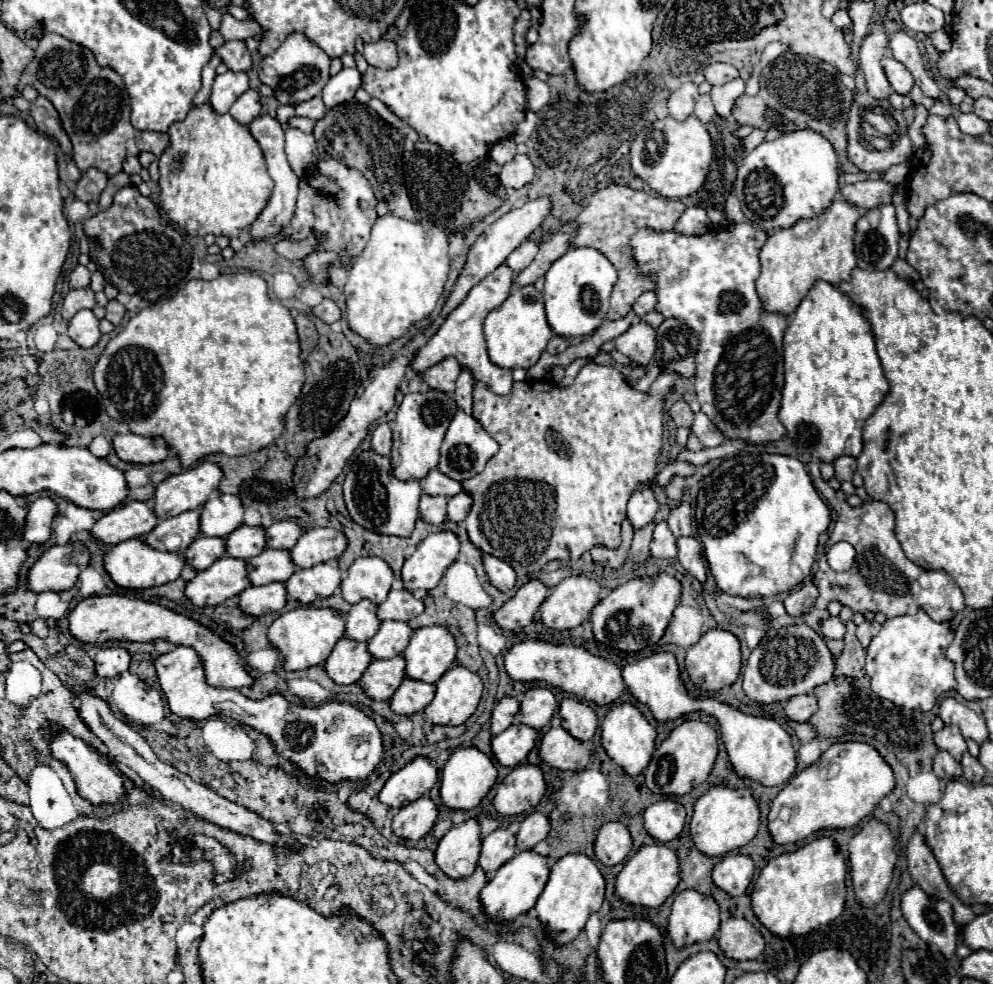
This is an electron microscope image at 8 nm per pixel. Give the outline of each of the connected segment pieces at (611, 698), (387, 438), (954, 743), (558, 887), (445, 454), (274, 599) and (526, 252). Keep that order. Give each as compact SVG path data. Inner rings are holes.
M525 640L509 648L505 654L505 670L511 680L517 682L547 682L549 686L561 688L583 700L605 706L615 702L625 690L621 670L605 658L589 654L579 646L553 646L541 640Z
M379 424L373 430L371 450L381 454L381 456L389 456L391 454L391 428L389 428L389 424Z
M945 726L941 732L935 732L933 740L935 740L935 744L937 744L939 750L949 752L955 760L961 760L963 752L967 750L965 740L963 740L959 728L955 728L955 726Z
M567 854L551 866L549 880L535 904L537 918L539 918L541 926L545 928L547 936L555 944L565 946L579 936L579 932L583 930L589 916L593 912L599 912L599 908L603 904L603 894L605 894L605 880L603 880L597 864L591 858L587 858L585 854Z
M459 410L459 412L453 416L453 420L451 420L451 424L449 424L449 428L447 428L447 434L445 434L445 438L443 438L441 458L439 458L439 466L437 466L437 468L439 468L445 476L449 476L449 478L453 478L453 480L457 480L457 482L463 482L463 480L469 480L469 478L477 476L477 474L485 468L487 460L489 460L497 450L499 450L499 444L485 432L485 428L483 428L473 416L467 416L463 410Z
M271 582L263 586L249 586L239 596L239 610L247 616L263 616L267 612L277 612L285 606L287 590L285 584Z
M525 240L521 246L517 246L505 260L505 266L509 266L513 272L521 272L523 268L527 268L531 264L531 260L535 258L539 246L535 242Z

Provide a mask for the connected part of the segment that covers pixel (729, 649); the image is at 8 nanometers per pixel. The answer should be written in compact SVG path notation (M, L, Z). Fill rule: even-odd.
M709 630L701 636L701 640L687 650L685 656L685 668L689 674L689 680L703 692L719 692L727 686L731 686L741 670L741 652L739 652L739 640L727 632L727 630Z

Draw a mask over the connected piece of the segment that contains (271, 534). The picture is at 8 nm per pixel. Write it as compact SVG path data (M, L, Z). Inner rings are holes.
M281 520L281 522L271 524L265 530L265 536L267 536L267 548L291 550L295 546L297 538L301 536L301 528L291 520Z

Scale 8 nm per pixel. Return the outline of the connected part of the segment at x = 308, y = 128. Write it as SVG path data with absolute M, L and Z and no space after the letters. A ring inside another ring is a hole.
M295 116L295 118L291 118L291 120L289 120L289 126L291 126L291 128L297 128L297 130L301 130L301 132L305 132L305 134L311 134L311 132L313 132L315 122L313 122L313 120L309 120L309 118Z

